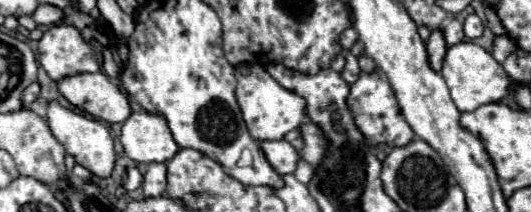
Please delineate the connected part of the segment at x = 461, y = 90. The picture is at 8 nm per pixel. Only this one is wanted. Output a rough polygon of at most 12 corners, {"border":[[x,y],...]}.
{"border":[[475,43],[447,47],[441,75],[461,113],[515,83]]}

